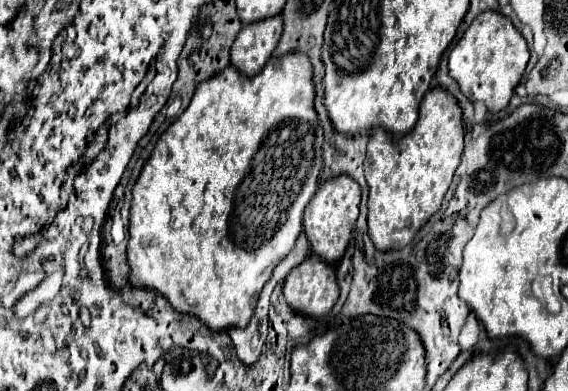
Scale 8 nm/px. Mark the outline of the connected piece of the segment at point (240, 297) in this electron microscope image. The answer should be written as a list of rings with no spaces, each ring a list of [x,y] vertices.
[[[287,53],[281,57],[271,57],[265,63],[263,71],[247,77],[241,75],[235,67],[225,67],[213,79],[199,83],[189,107],[179,115],[179,119],[161,135],[157,141],[149,161],[145,163],[137,185],[133,187],[133,201],[131,201],[131,219],[129,219],[129,245],[127,245],[127,261],[131,267],[131,283],[137,287],[149,287],[159,291],[175,311],[197,315],[209,329],[225,331],[231,327],[245,327],[255,311],[255,303],[259,299],[261,289],[271,279],[273,269],[279,261],[283,261],[289,251],[293,249],[299,233],[303,231],[303,209],[311,201],[317,179],[321,173],[321,145],[323,145],[323,131],[313,107],[315,87],[313,87],[313,67],[305,53]]]

